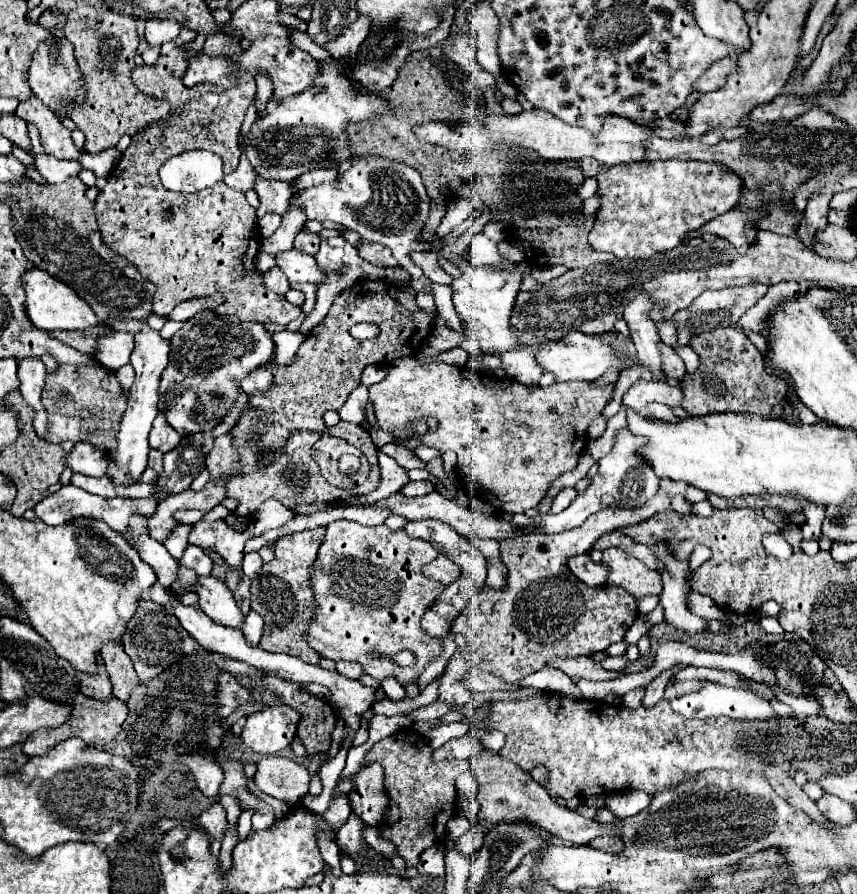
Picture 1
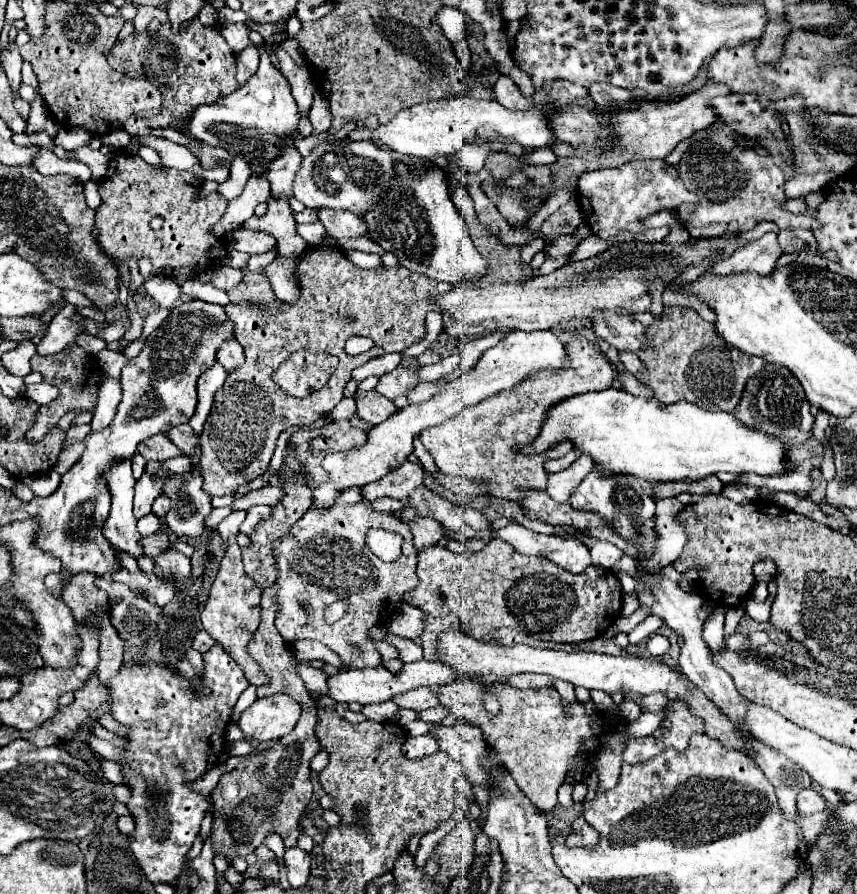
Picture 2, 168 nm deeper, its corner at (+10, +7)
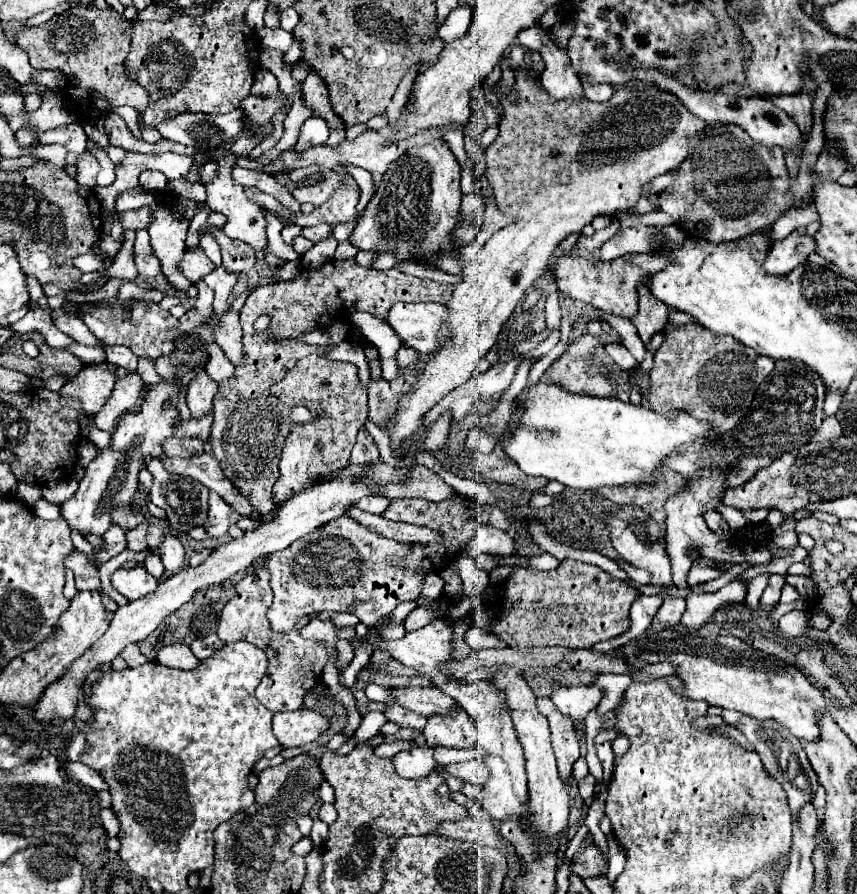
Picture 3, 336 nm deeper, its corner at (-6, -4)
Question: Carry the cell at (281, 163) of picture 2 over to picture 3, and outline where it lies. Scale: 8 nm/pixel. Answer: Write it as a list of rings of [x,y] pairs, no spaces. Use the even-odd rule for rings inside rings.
[[[308,118],[300,128],[300,138],[294,146],[294,150],[306,150],[312,146],[318,146],[328,140],[328,126],[322,118]]]

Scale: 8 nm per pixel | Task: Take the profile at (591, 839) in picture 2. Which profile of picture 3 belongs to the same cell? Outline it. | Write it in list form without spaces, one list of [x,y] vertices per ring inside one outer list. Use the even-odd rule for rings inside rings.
[[[592,844],[592,846],[588,846],[588,848],[582,850],[582,856],[578,856],[578,858],[574,858],[570,862],[570,870],[574,874],[578,874],[580,878],[590,878],[590,876],[598,876],[604,864],[606,862],[600,856],[598,848]]]

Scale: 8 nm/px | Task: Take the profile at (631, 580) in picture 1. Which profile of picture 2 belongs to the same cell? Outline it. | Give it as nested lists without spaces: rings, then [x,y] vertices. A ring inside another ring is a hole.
[[[622,555],[622,559],[612,567],[612,571],[614,573],[626,573],[626,575],[634,577],[636,575],[636,561],[628,555]]]

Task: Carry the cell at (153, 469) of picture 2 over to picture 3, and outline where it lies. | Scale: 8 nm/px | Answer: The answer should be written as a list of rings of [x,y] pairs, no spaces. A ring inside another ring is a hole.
[[[140,524],[138,528],[126,532],[126,544],[128,544],[128,550],[134,550],[134,552],[140,552],[140,550],[146,550],[146,530],[148,530],[150,524]]]

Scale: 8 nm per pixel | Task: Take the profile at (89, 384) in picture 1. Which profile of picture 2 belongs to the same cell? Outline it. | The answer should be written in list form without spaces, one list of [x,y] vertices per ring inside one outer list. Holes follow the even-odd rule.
[[[72,347],[68,351],[60,351],[56,355],[48,355],[48,357],[42,357],[42,355],[34,355],[30,359],[32,363],[32,371],[38,371],[42,375],[42,379],[50,385],[56,385],[60,389],[58,397],[48,403],[48,405],[42,405],[38,409],[38,415],[36,415],[36,421],[34,425],[28,429],[26,433],[26,441],[30,443],[38,443],[56,423],[60,417],[64,417],[68,411],[74,411],[74,409],[80,409],[80,411],[88,411],[88,413],[94,413],[96,405],[98,405],[98,385],[90,385],[90,383],[80,383],[80,371],[90,371],[90,363],[88,363],[88,353],[82,349],[82,347]]]

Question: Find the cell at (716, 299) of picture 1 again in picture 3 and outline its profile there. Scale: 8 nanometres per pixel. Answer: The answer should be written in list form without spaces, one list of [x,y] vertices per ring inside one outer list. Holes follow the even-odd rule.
[[[798,228],[788,238],[774,242],[763,268],[766,272],[776,274],[776,276],[788,274],[798,264],[806,262],[808,254],[814,252],[814,248],[816,248],[816,240],[806,234],[806,228]]]

